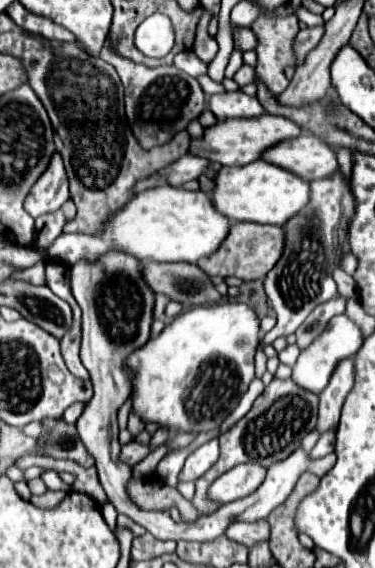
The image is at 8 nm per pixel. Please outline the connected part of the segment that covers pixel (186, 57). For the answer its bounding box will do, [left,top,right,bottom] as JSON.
[174,51,208,77]

